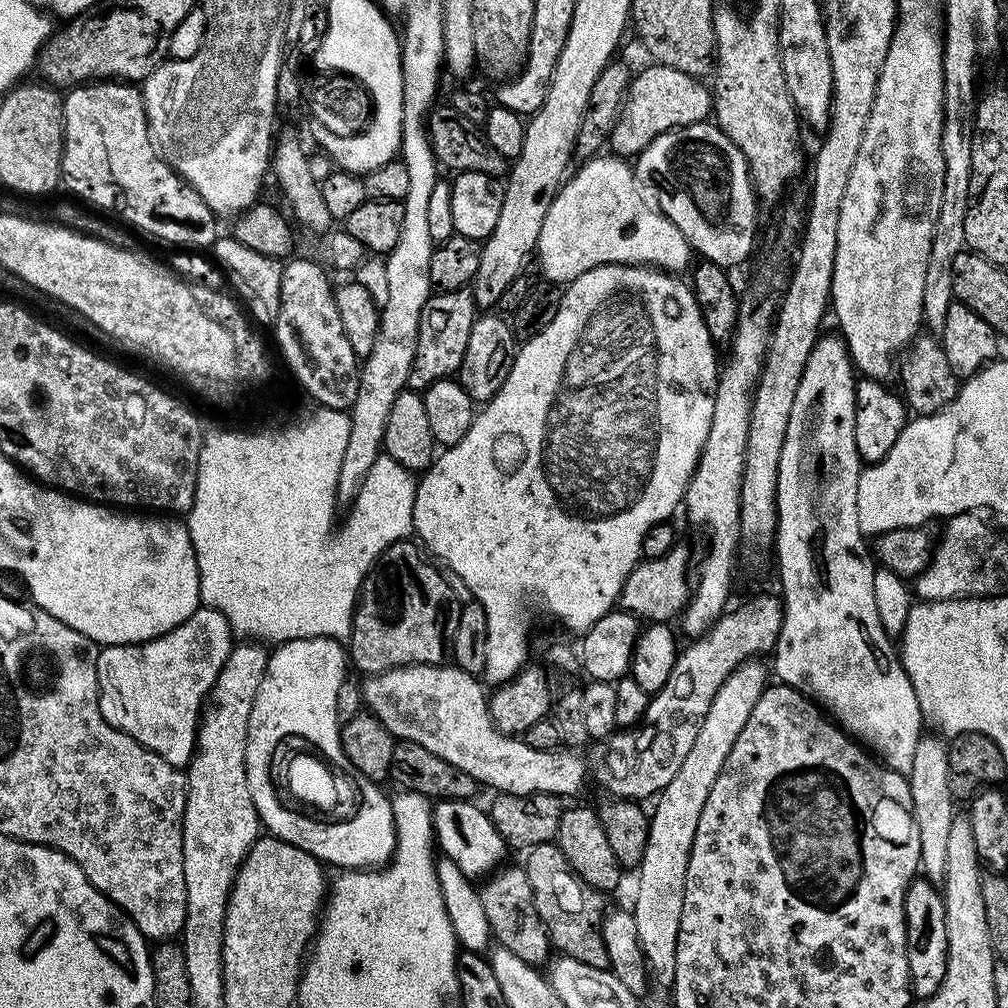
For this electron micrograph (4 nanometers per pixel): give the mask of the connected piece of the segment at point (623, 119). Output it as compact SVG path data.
M652 62L649 65L649 68L633 75L620 117L616 119L612 131L610 148L620 158L639 156L642 150L646 150L646 146L650 146L650 142L654 142L654 138L658 138L658 134L685 128L688 124L705 123L714 108L709 85L703 79L682 70L674 70L665 64Z

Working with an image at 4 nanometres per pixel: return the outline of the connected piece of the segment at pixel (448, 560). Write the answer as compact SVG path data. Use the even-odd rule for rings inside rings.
M607 264L606 266L598 266L597 268L586 270L586 274L582 274L577 280L571 281L571 283L564 288L562 306L558 310L558 314L554 314L554 322L550 322L550 326L546 326L546 330L542 330L537 336L527 337L527 339L519 345L516 357L514 358L514 366L510 370L510 374L506 374L506 382L502 382L502 390L498 390L498 394L494 394L494 398L487 401L487 403L481 407L484 408L481 412L479 409L479 411L473 415L470 430L466 430L466 438L462 438L462 442L445 447L443 451L433 459L427 472L419 477L416 485L416 497L414 498L414 518L412 519L415 535L417 537L420 535L421 541L419 540L419 543L423 545L447 571L458 574L458 578L462 578L462 582L466 582L467 589L470 590L472 599L480 603L482 610L486 610L486 658L484 659L484 671L482 676L489 685L491 685L490 683L492 683L492 686L505 684L507 680L515 678L515 676L519 674L521 668L529 663L528 631L532 628L532 612L528 607L530 607L535 600L537 600L554 619L561 620L570 631L576 632L576 634L583 634L586 630L590 630L590 626L594 626L594 622L598 622L598 618L602 618L606 613L613 611L613 609L617 607L622 586L626 582L626 578L630 578L630 570L634 570L634 566L640 563L642 559L643 538L645 538L647 531L650 530L651 527L654 527L655 524L671 521L673 519L672 515L678 512L678 509L684 503L684 491L688 488L688 483L694 474L698 458L702 454L702 446L710 434L710 422L717 419L718 416L717 412L714 410L716 385L718 383L718 363L716 364L716 352L718 352L718 348L717 345L712 342L710 330L706 330L706 322L698 310L698 302L694 298L691 287L689 287L685 281L683 284L680 279L681 277L679 275L643 264Z

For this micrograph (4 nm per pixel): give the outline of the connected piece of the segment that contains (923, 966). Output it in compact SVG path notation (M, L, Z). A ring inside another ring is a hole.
M917 878L906 890L906 942L908 943L908 983L913 997L933 996L942 986L948 965L946 906L941 889L927 878Z

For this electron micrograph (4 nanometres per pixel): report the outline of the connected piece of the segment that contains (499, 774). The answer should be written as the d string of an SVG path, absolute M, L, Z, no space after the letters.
M451 663L443 664L411 664L405 668L391 668L378 672L363 681L364 703L367 711L390 730L397 740L418 742L418 746L426 746L438 758L446 758L450 766L458 766L458 770L466 770L477 785L493 788L493 793L529 796L530 794L550 794L567 798L576 796L584 788L584 779L588 776L588 768L584 765L581 753L576 750L534 750L520 736L510 736L507 732L499 732L492 716L488 713L489 697L484 696L485 685L477 677Z

